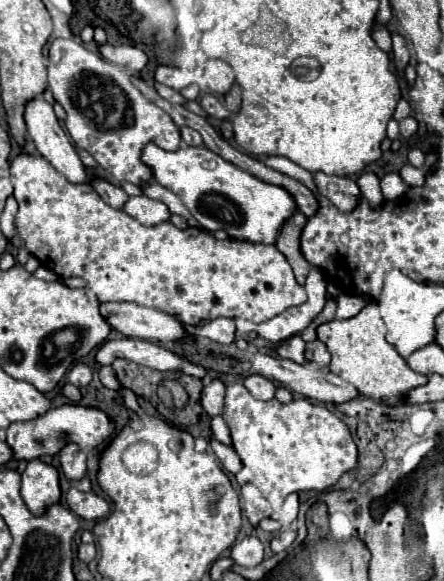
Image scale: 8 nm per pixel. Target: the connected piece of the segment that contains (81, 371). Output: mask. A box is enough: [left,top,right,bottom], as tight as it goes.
[68,363,92,387]

